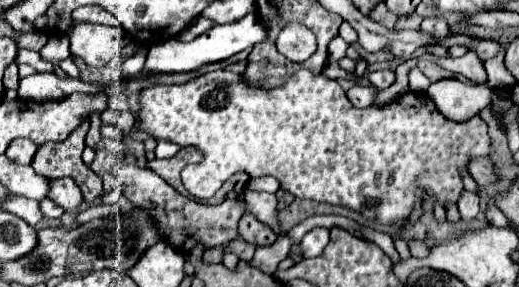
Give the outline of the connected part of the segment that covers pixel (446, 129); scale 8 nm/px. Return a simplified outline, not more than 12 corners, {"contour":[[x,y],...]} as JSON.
{"contour":[[300,69],[140,91],[140,131],[198,199],[272,175],[402,227],[494,151],[428,93],[358,109]]}

